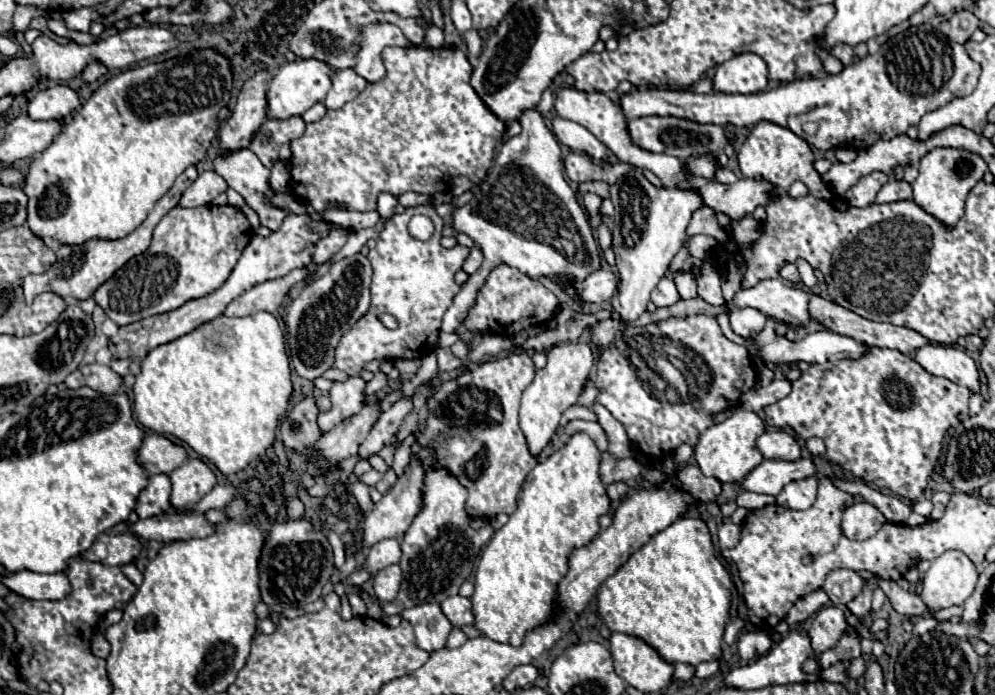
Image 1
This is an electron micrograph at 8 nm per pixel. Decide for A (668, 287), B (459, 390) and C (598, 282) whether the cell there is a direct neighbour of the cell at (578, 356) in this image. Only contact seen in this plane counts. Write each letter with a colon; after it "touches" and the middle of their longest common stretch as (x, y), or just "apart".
A: apart
B: touches (518, 418)
C: apart

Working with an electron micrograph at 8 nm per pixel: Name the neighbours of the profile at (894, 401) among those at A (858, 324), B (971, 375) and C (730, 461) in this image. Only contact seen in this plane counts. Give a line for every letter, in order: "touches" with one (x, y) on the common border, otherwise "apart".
A: touches (891, 348)
B: touches (941, 376)
C: touches (764, 421)

